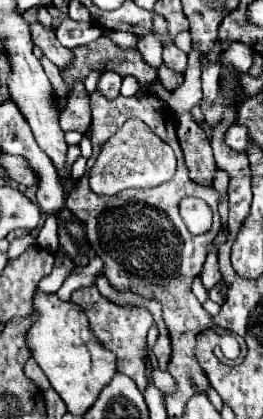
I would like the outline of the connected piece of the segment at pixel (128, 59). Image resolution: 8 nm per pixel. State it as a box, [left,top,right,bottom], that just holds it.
[62,35,158,89]

